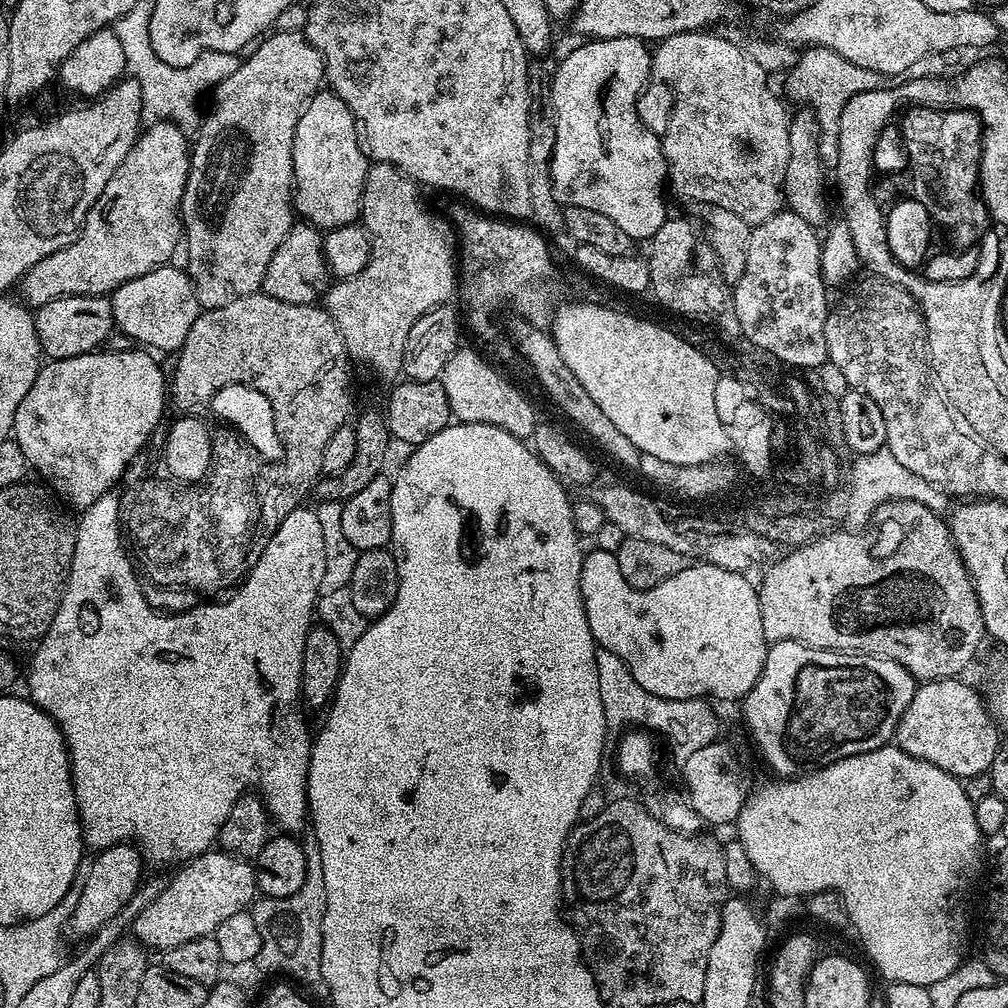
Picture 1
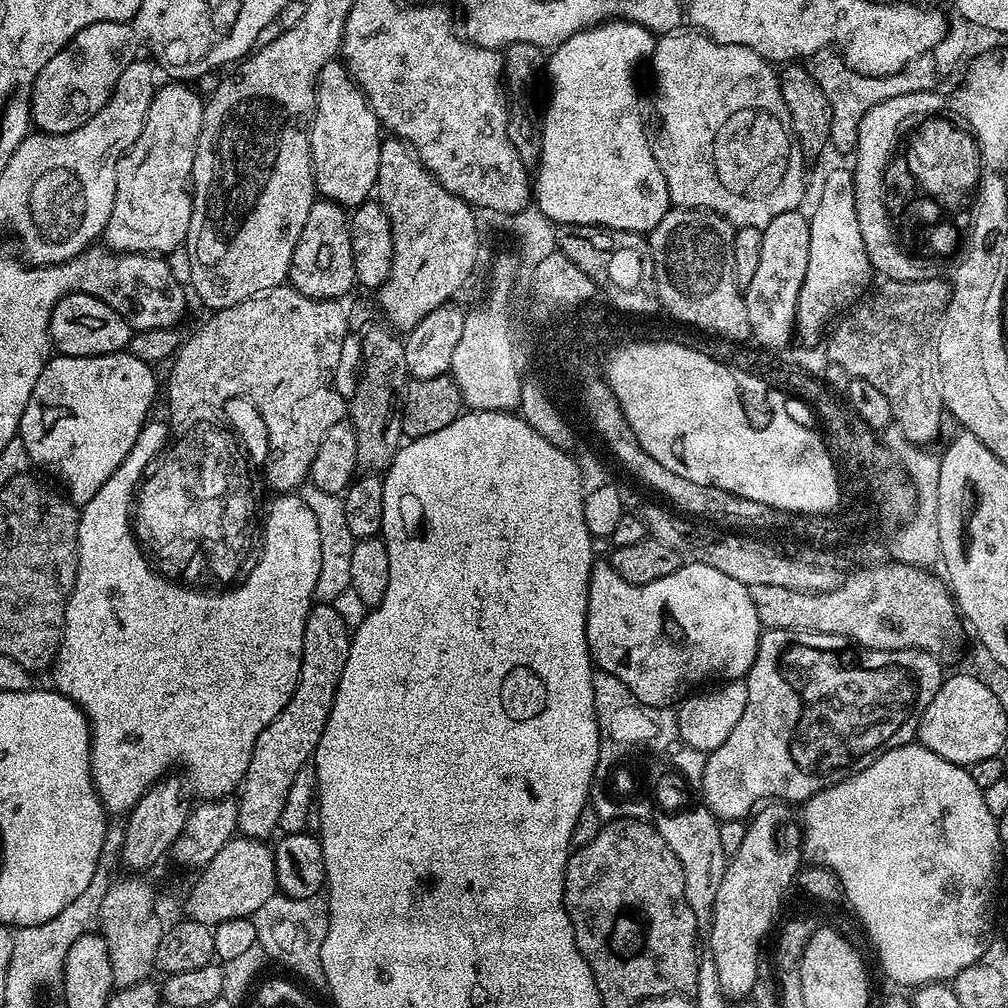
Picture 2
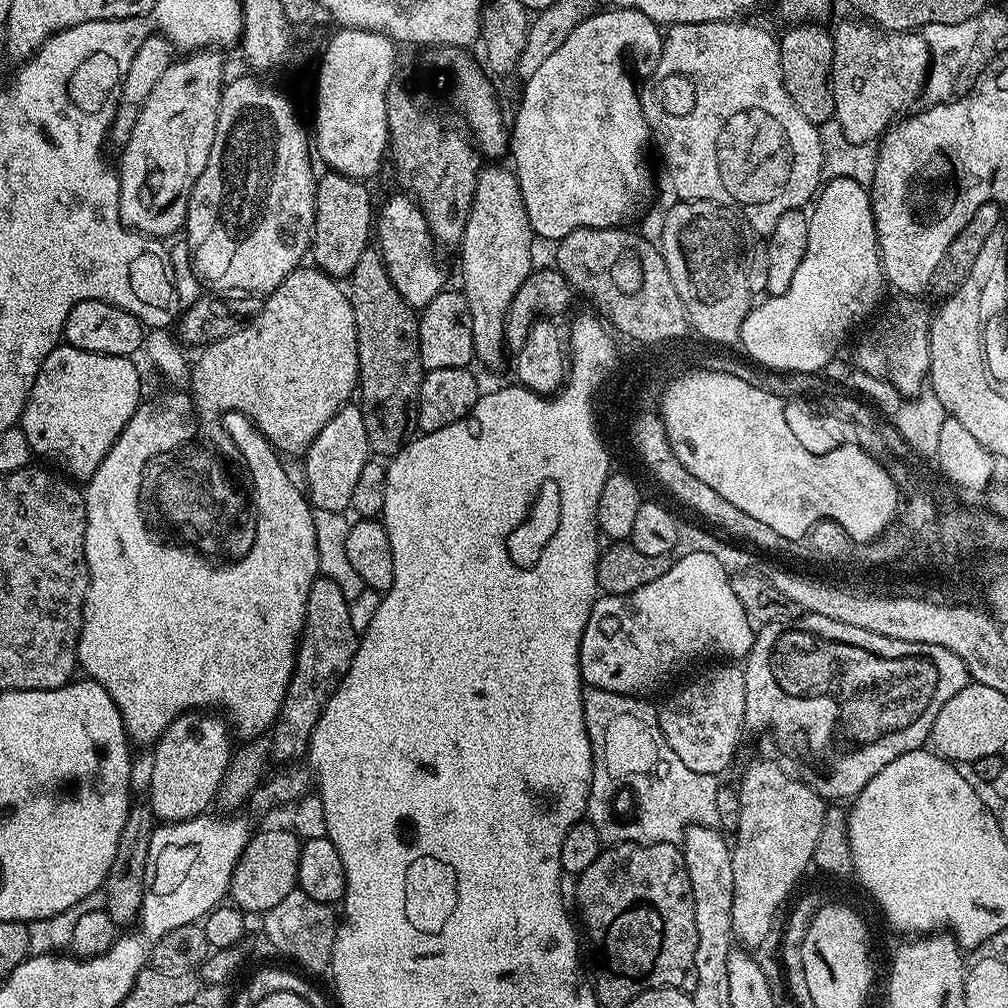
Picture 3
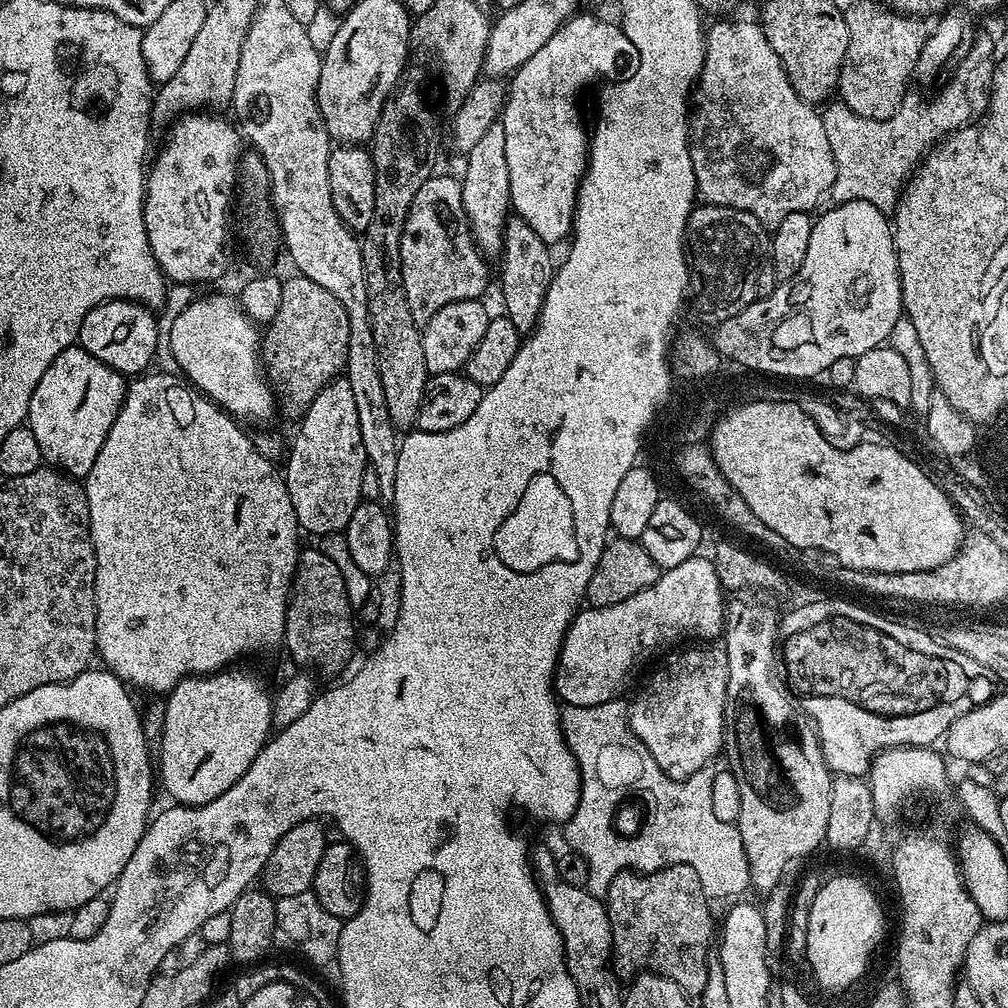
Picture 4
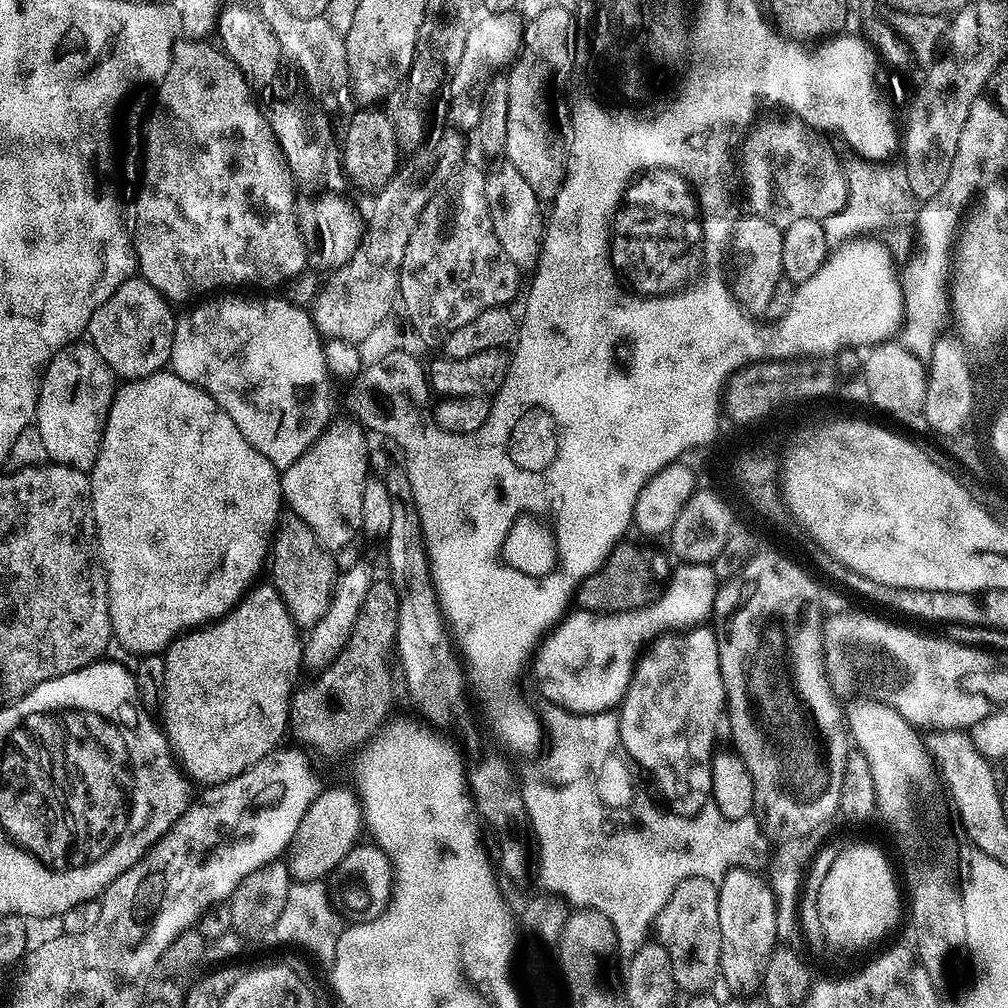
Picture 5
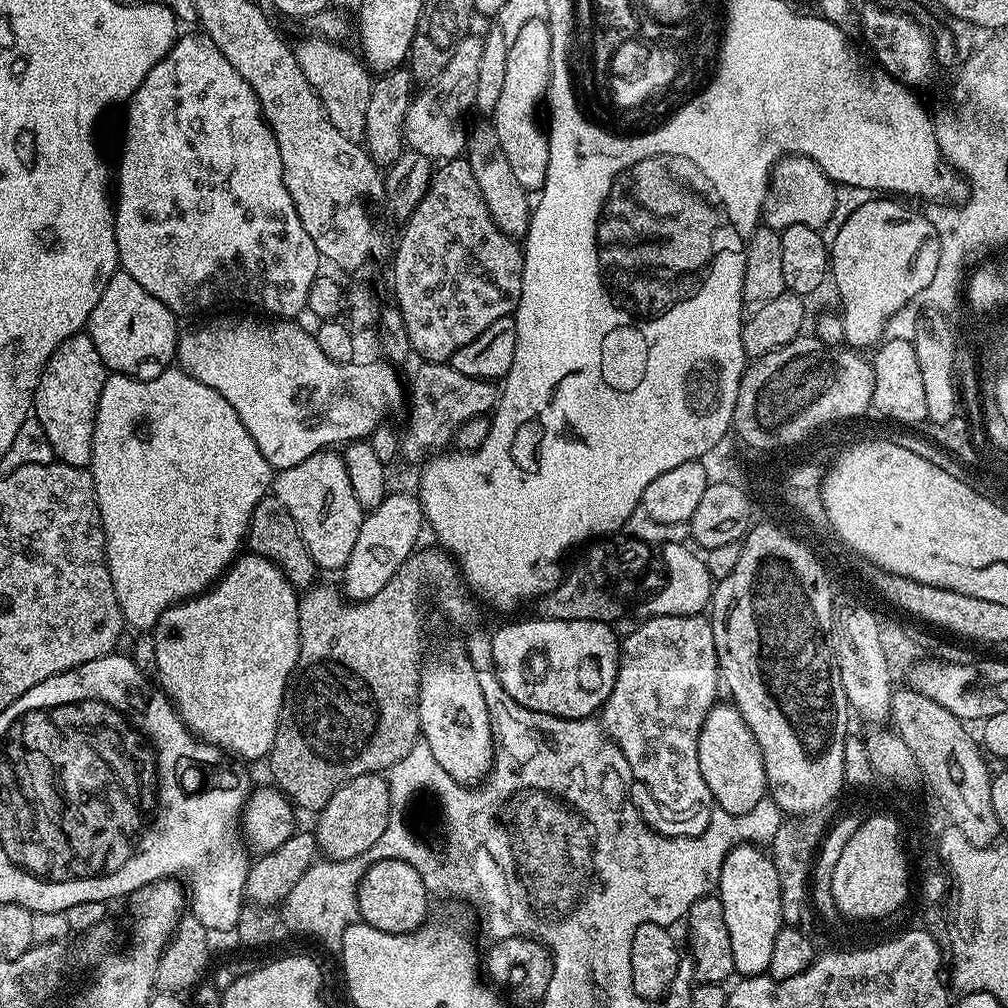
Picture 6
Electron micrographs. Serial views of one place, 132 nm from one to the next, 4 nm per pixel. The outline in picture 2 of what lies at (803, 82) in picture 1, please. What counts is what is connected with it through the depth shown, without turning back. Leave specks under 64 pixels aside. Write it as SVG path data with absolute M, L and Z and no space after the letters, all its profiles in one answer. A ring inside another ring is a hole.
M835 47L820 48L810 57L810 71L813 78L822 86L826 98L830 98L832 121L830 122L830 144L840 152L855 153L858 142L858 126L866 114L878 104L886 102L886 98L898 98L902 94L915 92L931 92L937 87L938 73L936 70L936 57L932 52L914 58L900 72L889 76L867 76L858 74L840 55Z

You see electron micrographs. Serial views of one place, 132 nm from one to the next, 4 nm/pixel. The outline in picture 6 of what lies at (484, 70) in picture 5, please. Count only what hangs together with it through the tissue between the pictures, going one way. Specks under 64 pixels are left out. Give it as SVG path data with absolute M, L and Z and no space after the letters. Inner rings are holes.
M465 34L456 41L456 49L452 52L450 62L440 73L436 75L431 87L424 88L413 95L411 102L408 103L406 118L404 119L404 138L407 147L411 151L427 156L433 162L443 162L445 160L457 159L466 148L466 132L460 129L460 116L464 116L469 111L473 111L476 103L476 91L478 90L478 62L482 62L483 39L479 35Z

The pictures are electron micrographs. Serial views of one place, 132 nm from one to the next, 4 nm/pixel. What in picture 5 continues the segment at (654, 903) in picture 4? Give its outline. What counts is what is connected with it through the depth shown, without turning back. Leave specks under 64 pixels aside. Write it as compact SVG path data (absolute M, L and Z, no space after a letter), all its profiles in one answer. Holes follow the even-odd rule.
M691 876L670 894L670 898L654 921L655 939L670 954L672 976L677 989L684 994L695 994L715 989L721 979L720 955L722 954L722 930L718 922L720 893L717 885L701 876Z

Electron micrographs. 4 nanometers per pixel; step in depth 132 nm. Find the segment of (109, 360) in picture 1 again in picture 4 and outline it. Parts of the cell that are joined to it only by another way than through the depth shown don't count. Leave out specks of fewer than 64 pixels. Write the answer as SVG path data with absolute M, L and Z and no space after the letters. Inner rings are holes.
M73 346L62 350L50 366L46 366L46 374L42 374L38 386L34 386L34 394L30 398L26 427L34 434L38 442L38 450L42 450L44 464L51 466L73 478L86 478L94 466L94 458L98 458L98 450L102 450L102 442L106 442L106 434L110 434L110 426L124 405L126 380L106 362L94 358L84 348Z

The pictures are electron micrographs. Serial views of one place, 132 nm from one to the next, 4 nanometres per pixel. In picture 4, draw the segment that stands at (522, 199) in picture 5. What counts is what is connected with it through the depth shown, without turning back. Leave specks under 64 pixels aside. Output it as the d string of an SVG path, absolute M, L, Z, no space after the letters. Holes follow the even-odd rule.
M509 215L506 226L504 227L504 250L498 257L500 263L500 296L504 299L503 315L510 318L510 322L514 322L514 326L522 334L531 333L536 327L536 319L540 316L542 310L542 302L546 298L546 290L552 281L554 271L554 263L552 264L552 256L549 245L542 242L542 238L538 238L538 234L534 234L534 230L530 230L530 226L526 226L524 219L518 215Z

